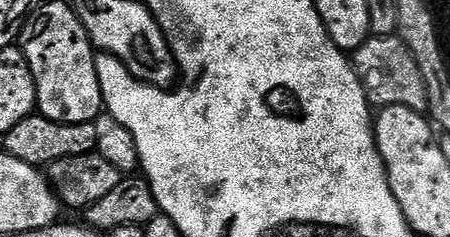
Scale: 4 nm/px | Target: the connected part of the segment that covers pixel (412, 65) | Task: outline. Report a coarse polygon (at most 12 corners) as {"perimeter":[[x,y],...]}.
{"perimeter":[[368,38],[353,65],[372,107],[427,110],[402,38]]}

